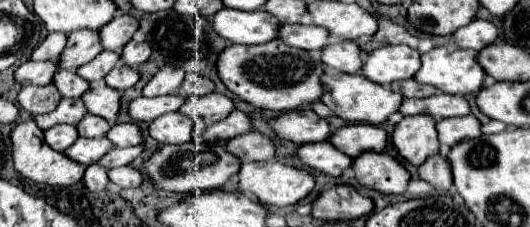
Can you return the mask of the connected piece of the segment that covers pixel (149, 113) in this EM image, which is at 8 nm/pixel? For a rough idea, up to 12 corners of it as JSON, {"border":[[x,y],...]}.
{"border":[[135,98],[127,114],[135,122],[153,122],[161,114],[177,112],[183,98]]}

